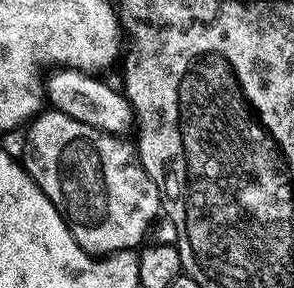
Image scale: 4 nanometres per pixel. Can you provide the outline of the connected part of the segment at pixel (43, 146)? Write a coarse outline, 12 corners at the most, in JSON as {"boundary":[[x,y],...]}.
{"boundary":[[53,110],[25,167],[95,258],[162,206],[137,147]]}

